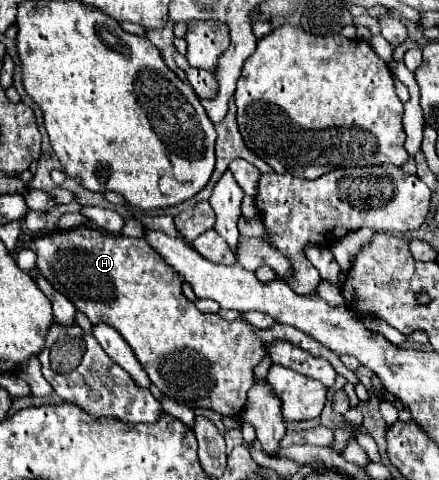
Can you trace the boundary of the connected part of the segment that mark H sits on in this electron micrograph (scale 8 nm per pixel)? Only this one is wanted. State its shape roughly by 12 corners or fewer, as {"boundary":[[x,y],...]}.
{"boundary":[[87,226],[25,242],[93,326],[115,328],[171,400],[241,414],[285,338],[197,310],[143,238]]}

